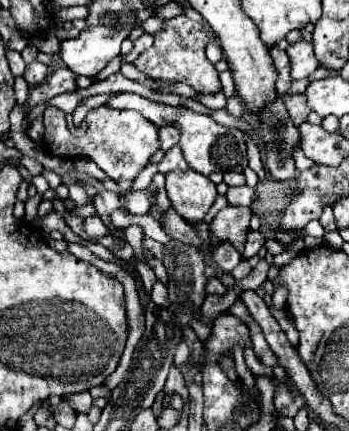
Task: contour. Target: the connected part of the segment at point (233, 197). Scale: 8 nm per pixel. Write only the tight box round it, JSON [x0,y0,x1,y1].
[226,186,254,206]

